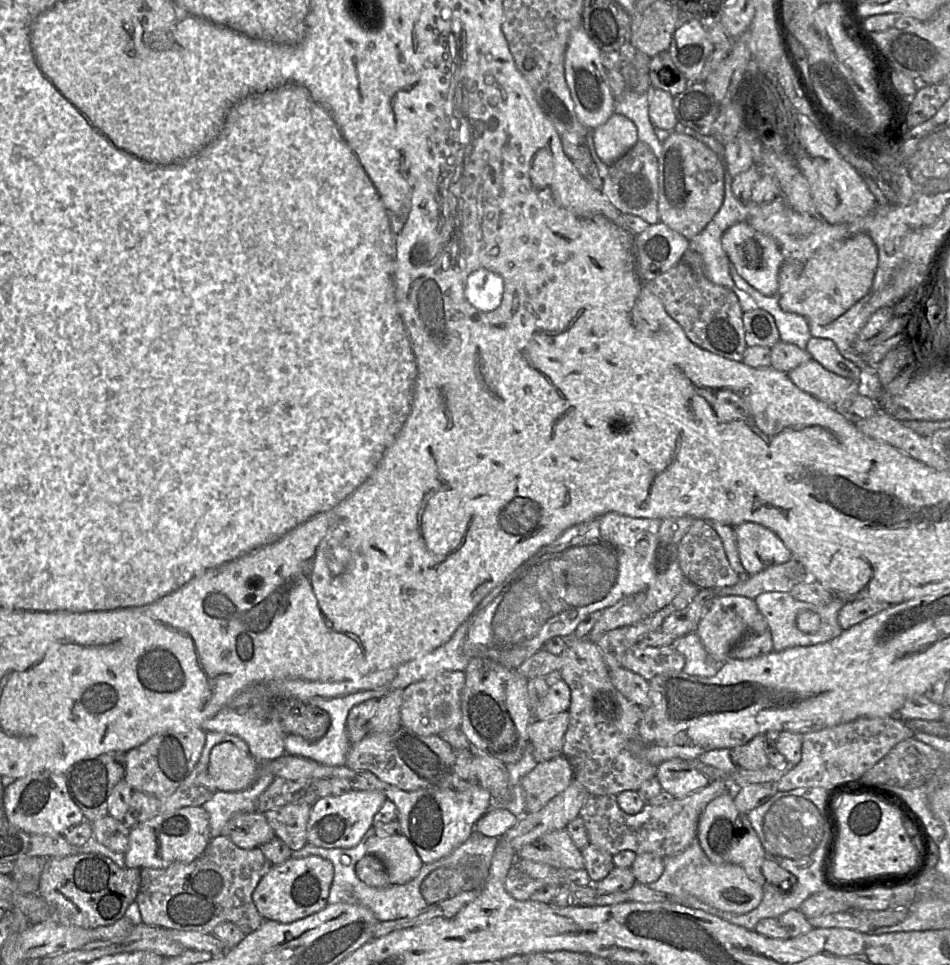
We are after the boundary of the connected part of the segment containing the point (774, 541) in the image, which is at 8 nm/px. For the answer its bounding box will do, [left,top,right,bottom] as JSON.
[734,522,792,575]

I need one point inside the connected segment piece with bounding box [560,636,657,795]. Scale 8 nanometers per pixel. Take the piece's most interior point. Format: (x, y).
(602, 722)

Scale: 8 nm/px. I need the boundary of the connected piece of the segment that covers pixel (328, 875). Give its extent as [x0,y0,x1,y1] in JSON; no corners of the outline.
[252,856,334,923]

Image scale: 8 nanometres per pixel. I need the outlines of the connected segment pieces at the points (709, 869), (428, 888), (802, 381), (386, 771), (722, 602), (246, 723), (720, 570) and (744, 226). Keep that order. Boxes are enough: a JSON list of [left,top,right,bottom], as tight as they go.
[[675,859,763,914],[420,856,490,904],[788,359,859,406],[345,726,454,791],[695,596,768,663],[201,705,286,763],[678,520,742,589],[722,222,785,296]]

